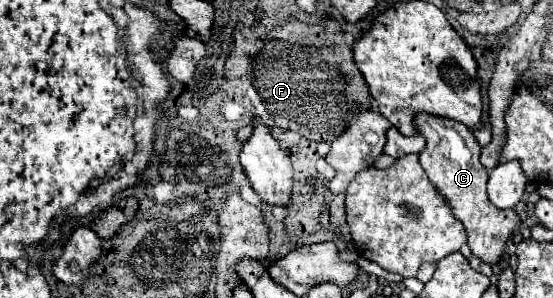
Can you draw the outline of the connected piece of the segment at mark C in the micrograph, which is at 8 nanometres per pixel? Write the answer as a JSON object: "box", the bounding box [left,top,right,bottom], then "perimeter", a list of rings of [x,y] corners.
{"box":[415,113,519,265],"perimeter":[[[419,113],[415,123],[417,123],[417,133],[425,137],[427,143],[425,151],[419,151],[421,167],[425,169],[433,187],[437,187],[439,195],[451,207],[453,215],[463,223],[471,253],[489,265],[499,261],[501,253],[505,251],[505,243],[519,225],[519,217],[513,209],[501,211],[489,203],[485,191],[489,175],[485,167],[479,163],[481,147],[473,137],[473,131],[463,123],[425,113]]]}

